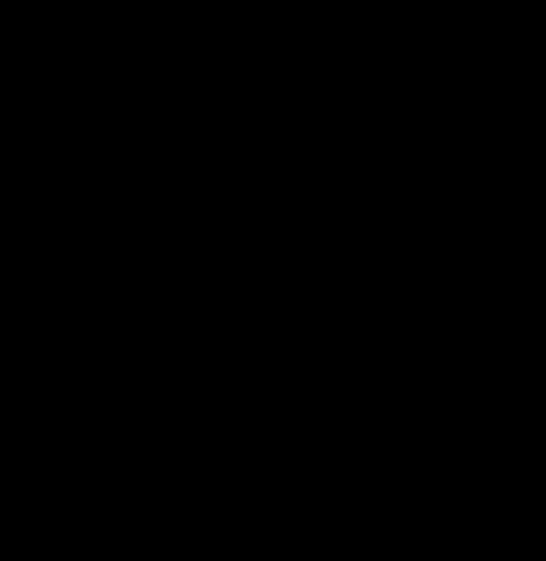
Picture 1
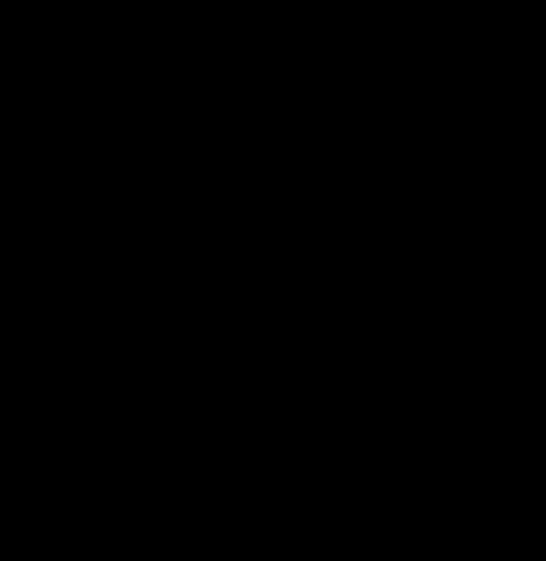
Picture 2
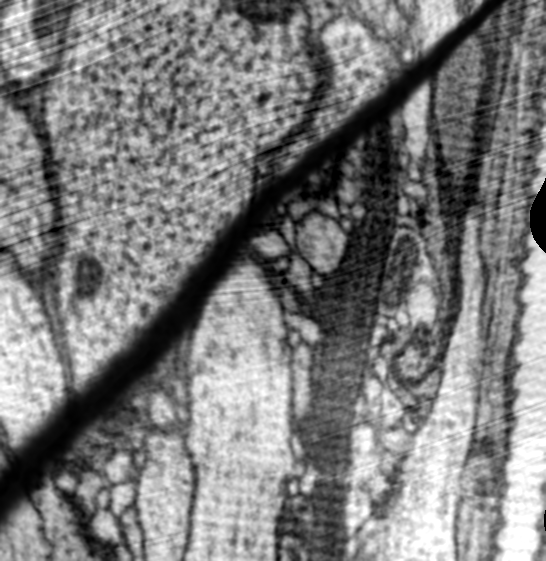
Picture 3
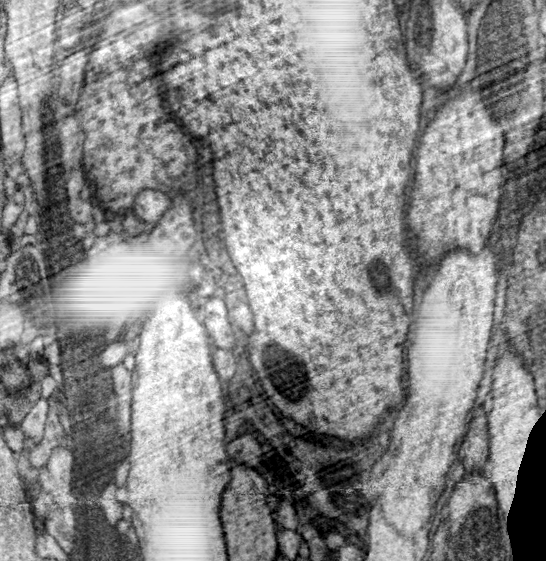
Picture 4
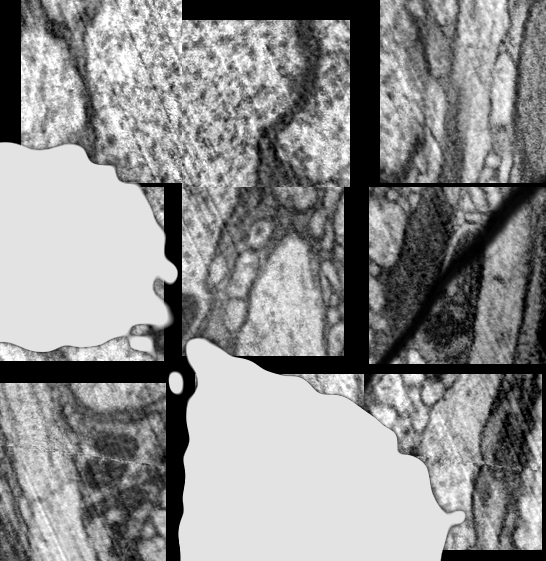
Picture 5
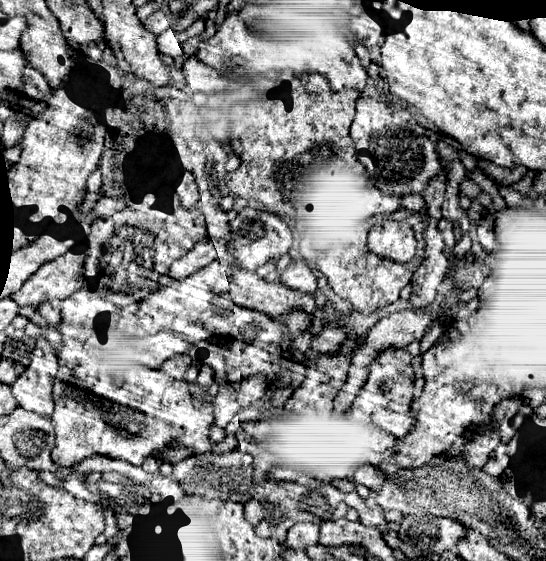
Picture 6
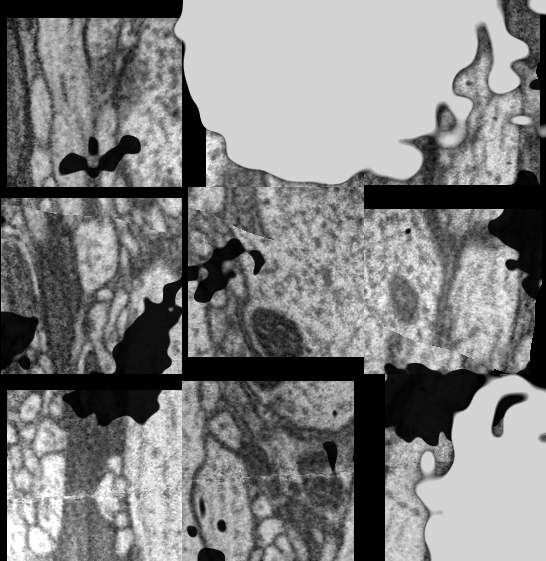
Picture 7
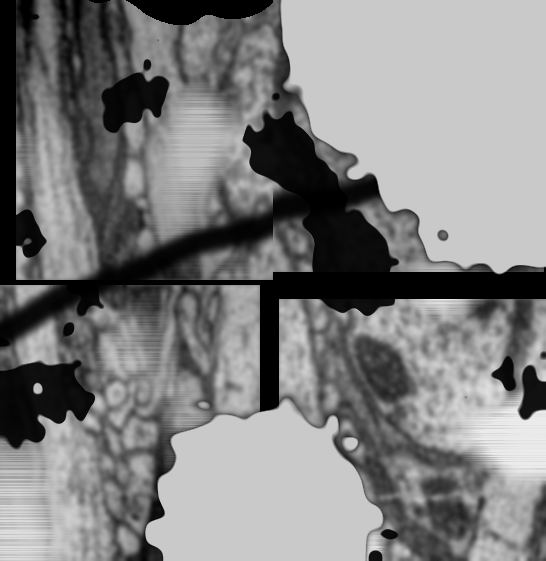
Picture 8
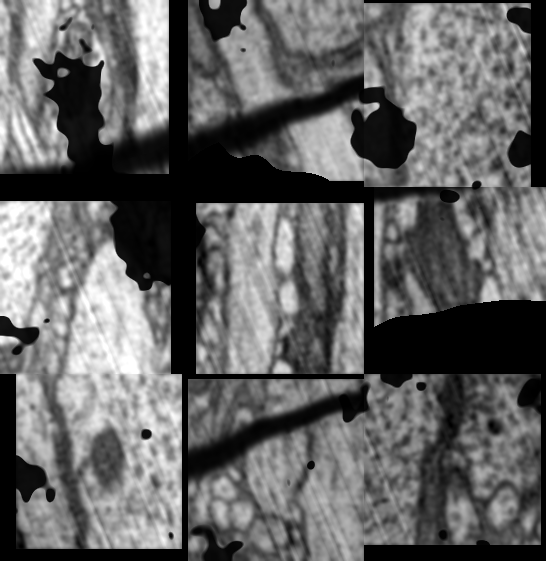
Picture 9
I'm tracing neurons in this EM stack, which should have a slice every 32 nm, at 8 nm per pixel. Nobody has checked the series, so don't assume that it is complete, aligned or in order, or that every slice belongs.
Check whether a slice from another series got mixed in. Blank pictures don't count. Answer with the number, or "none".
6

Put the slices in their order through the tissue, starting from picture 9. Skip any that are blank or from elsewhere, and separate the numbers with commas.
9, 8, 7, 5, 4, 3

